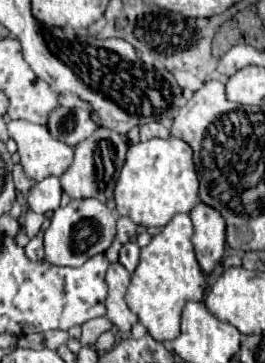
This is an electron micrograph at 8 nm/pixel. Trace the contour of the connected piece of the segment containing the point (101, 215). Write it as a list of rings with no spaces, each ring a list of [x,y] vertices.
[[[72,199],[66,207],[54,211],[50,219],[50,227],[44,233],[44,251],[46,261],[52,265],[68,265],[80,267],[90,257],[104,253],[116,235],[116,213],[110,211],[98,199]]]

